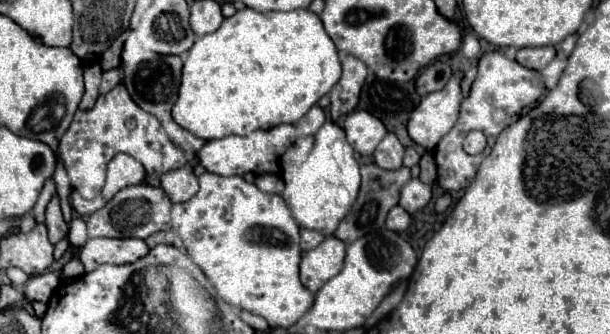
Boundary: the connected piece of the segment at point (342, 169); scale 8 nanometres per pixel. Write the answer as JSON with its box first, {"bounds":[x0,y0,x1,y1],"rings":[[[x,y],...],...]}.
{"bounds":[282,122,360,236],"rings":[[[332,122],[322,124],[322,128],[316,132],[314,150],[304,160],[304,164],[290,178],[286,178],[286,186],[282,192],[284,202],[288,204],[294,220],[302,228],[332,236],[340,220],[348,214],[360,190],[360,166],[352,154],[354,150],[346,142],[344,130]]]}

